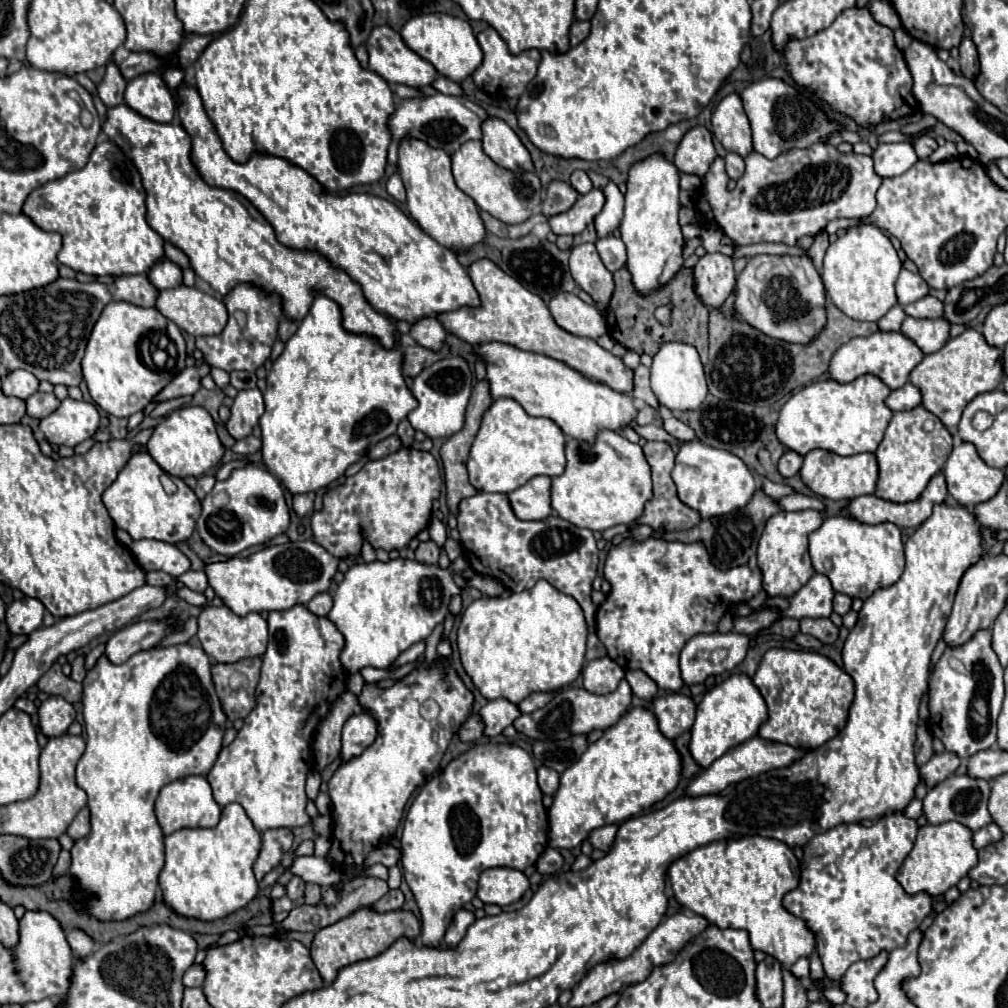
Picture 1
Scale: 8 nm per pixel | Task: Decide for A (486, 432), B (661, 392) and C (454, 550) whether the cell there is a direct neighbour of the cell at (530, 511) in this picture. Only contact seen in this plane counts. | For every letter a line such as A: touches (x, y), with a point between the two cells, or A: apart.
A: touches (529, 480)
B: apart
C: apart

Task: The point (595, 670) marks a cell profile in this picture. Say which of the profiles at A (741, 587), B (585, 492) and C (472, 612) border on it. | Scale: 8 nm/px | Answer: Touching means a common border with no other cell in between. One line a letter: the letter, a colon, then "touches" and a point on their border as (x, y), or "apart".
A: touches (617, 663)
B: apart
C: touches (582, 669)

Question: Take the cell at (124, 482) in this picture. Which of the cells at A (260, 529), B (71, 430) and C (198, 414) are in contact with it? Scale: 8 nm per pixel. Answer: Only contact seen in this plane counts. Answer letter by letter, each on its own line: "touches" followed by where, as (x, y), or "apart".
A: touches (198, 517)
B: apart
C: touches (154, 461)

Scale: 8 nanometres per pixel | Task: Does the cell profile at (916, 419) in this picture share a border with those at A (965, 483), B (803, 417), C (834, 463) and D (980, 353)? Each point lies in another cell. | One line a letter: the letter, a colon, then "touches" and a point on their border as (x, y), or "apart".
A: touches (948, 456)
B: touches (884, 433)
C: touches (878, 472)
D: touches (937, 417)

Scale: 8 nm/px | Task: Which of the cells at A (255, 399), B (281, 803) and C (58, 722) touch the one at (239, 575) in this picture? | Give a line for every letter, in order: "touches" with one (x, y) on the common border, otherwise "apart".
A: apart
B: touches (288, 608)
C: apart

